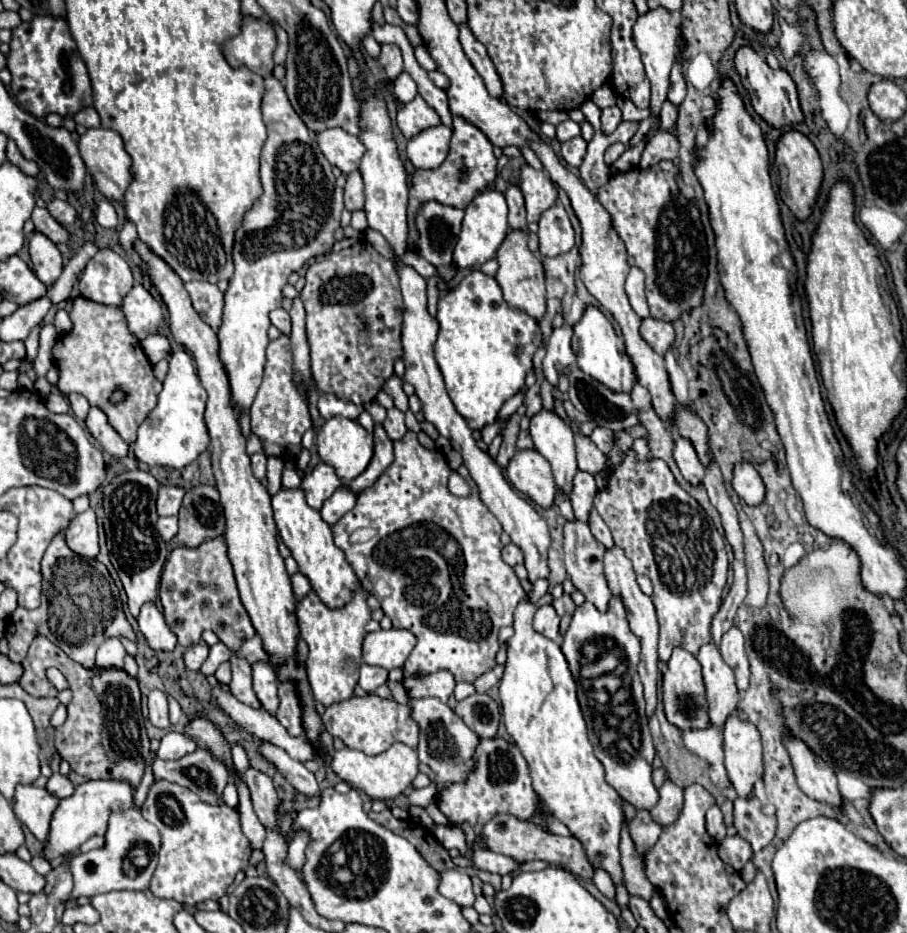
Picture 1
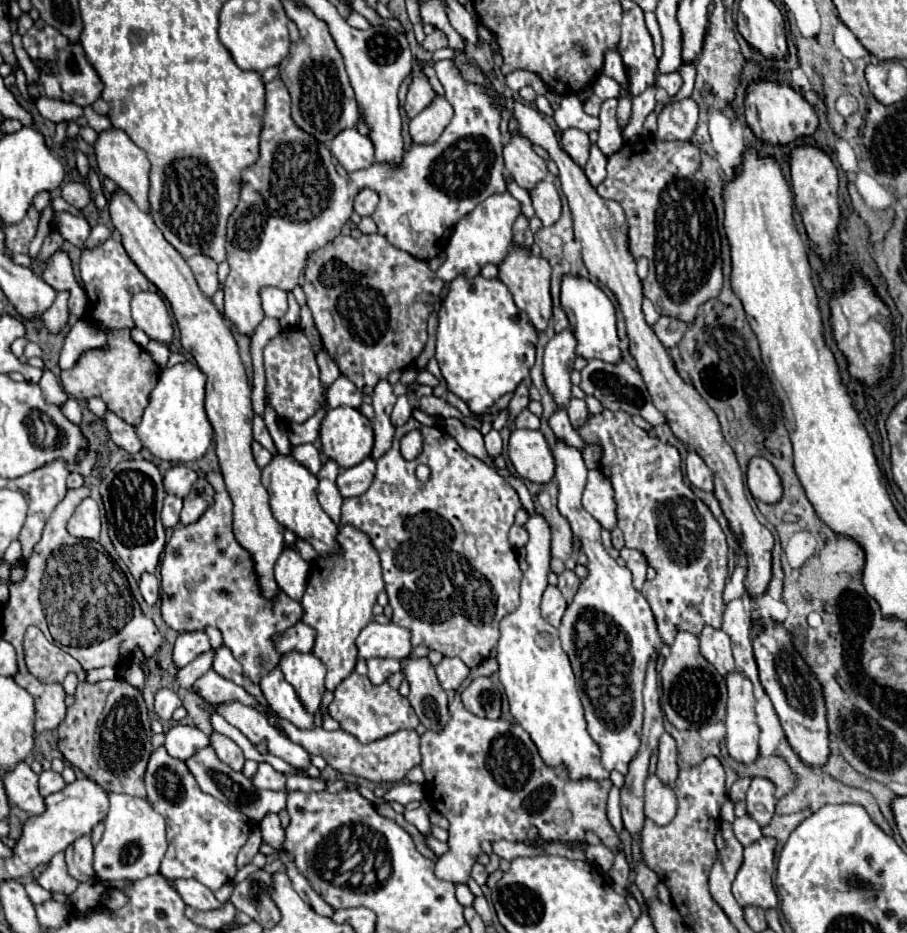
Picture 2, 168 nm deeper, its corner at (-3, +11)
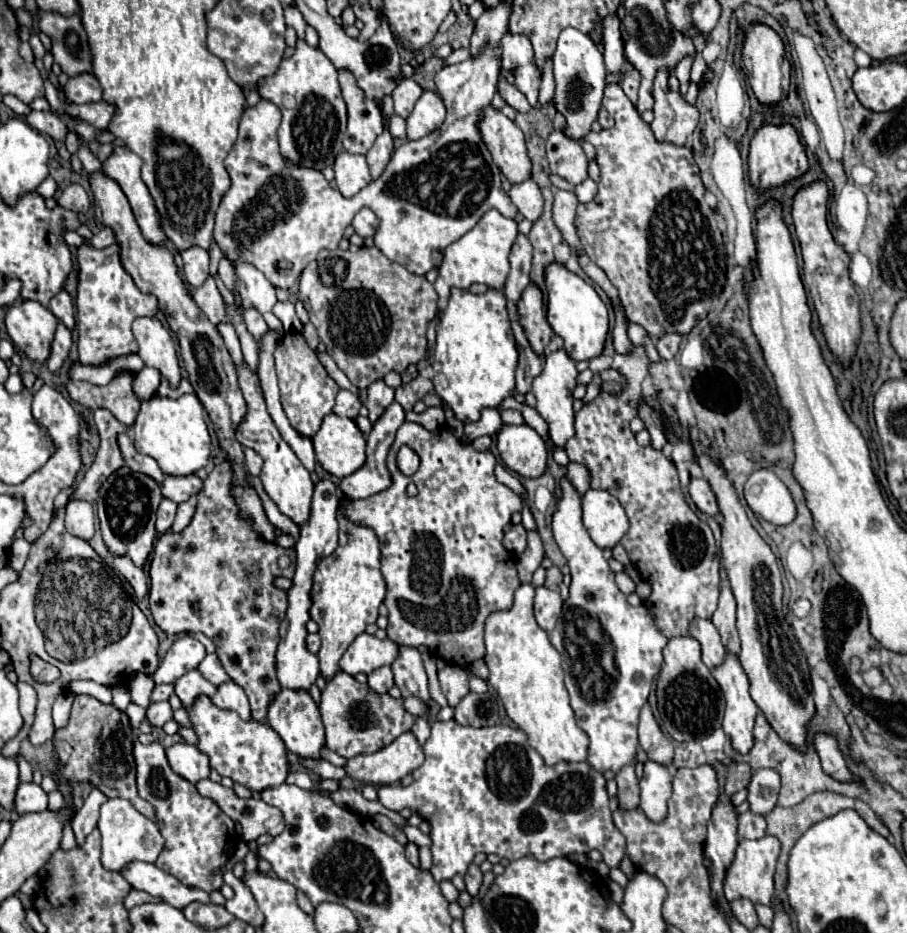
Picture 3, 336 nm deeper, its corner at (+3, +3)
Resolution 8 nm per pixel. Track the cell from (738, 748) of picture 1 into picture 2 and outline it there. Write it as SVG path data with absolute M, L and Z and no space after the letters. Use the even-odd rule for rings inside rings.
M732 672L726 678L728 684L728 714L726 714L726 748L728 754L740 764L752 764L758 758L758 720L754 712L752 682L740 674Z

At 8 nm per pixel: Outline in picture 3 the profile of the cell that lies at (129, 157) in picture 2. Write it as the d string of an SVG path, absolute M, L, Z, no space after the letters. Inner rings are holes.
M116 148L114 154L102 166L104 174L116 180L128 196L128 202L132 206L132 212L144 238L154 246L166 246L168 236L160 226L160 214L154 204L154 198L150 196L148 186L140 178L140 168L142 158L128 148Z

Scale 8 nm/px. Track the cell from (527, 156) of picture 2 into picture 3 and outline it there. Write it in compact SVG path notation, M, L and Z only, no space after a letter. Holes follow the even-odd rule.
M490 104L482 110L478 130L494 164L512 184L530 180L532 162L524 146L524 134L512 120Z

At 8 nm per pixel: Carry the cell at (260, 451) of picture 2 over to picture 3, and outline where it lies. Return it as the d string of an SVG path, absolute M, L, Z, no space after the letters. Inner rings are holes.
M244 448L244 462L246 462L246 468L250 470L252 476L258 476L262 470L262 464L264 464L264 460L252 448Z

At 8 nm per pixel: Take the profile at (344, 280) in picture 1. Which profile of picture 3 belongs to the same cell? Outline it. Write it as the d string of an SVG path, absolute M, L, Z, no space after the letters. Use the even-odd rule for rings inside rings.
M364 246L358 252L322 250L318 258L304 268L298 296L304 302L320 340L326 344L326 352L360 390L366 390L374 380L384 378L390 370L404 372L410 364L422 360L428 346L426 328L438 312L438 294L434 286L424 276L414 276L402 264L388 260L376 246Z

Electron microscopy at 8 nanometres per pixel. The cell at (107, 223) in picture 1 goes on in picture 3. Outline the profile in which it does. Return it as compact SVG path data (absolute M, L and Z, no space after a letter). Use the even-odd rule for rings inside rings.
M80 136L80 148L78 148L78 158L82 160L82 166L84 166L84 170L86 172L96 172L98 168L102 168L102 164L100 164L100 160L90 152L90 148L88 148L88 142Z

